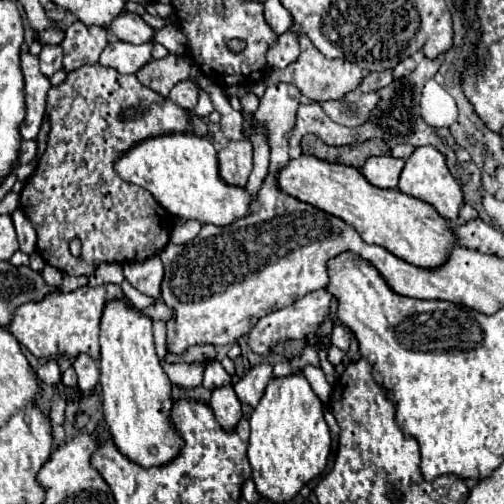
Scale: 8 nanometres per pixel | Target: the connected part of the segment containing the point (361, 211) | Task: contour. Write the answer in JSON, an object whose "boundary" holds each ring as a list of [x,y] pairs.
{"boundary":[[[300,155],[280,169],[276,177],[280,189],[288,195],[342,219],[352,225],[366,243],[380,245],[410,265],[422,269],[440,267],[450,257],[450,247],[458,243],[450,231],[450,221],[440,217],[432,205],[398,189],[374,187],[354,167],[326,163],[314,155]]]}

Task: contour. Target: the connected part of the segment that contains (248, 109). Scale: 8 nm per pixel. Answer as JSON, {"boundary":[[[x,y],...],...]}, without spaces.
{"boundary":[[[246,93],[246,95],[240,99],[240,103],[242,103],[242,109],[244,109],[244,113],[252,115],[252,113],[258,109],[260,97],[258,97],[258,95],[254,95],[254,93]]]}

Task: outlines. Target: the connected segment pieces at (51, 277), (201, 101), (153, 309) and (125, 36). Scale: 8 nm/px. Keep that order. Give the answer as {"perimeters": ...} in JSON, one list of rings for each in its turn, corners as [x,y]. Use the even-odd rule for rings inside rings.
{"perimeters":[[[[46,264],[46,266],[44,267],[44,271],[48,276],[44,277],[43,270],[41,274],[48,285],[59,286],[61,284],[63,278],[63,273],[61,271],[48,264]]],[[[198,87],[198,105],[196,105],[194,111],[196,111],[198,117],[204,117],[204,115],[208,115],[208,113],[214,111],[214,105],[210,101],[210,95],[204,89],[200,89],[200,87]]],[[[158,301],[158,303],[150,305],[144,313],[146,313],[146,315],[150,315],[152,319],[164,319],[164,321],[168,321],[168,319],[172,317],[172,311],[170,311],[162,301]]],[[[124,13],[112,21],[108,27],[120,41],[128,43],[148,43],[154,41],[154,29],[136,13]]]]}

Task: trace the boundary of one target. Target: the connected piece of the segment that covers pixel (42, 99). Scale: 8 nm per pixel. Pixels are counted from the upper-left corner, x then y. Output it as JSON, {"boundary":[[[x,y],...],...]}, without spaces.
{"boundary":[[[22,53],[22,73],[24,73],[24,93],[26,93],[26,119],[20,127],[22,139],[36,139],[44,107],[46,107],[46,93],[50,89],[50,81],[46,75],[40,73],[38,57],[32,53]]]}

